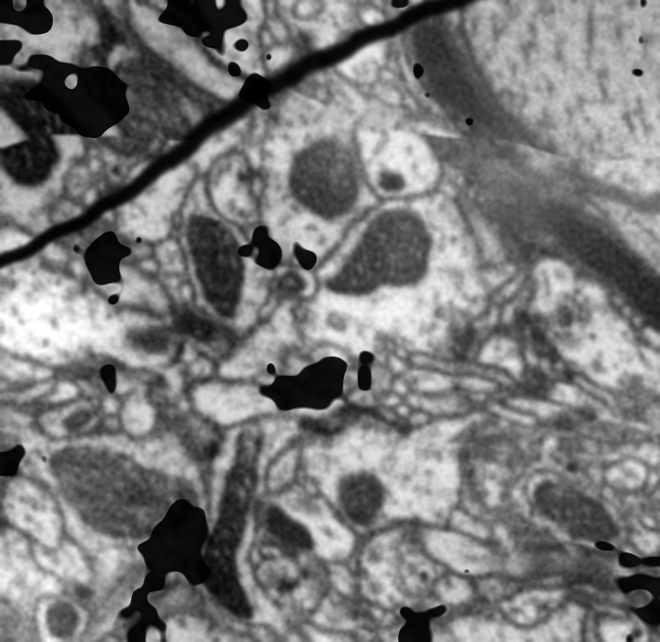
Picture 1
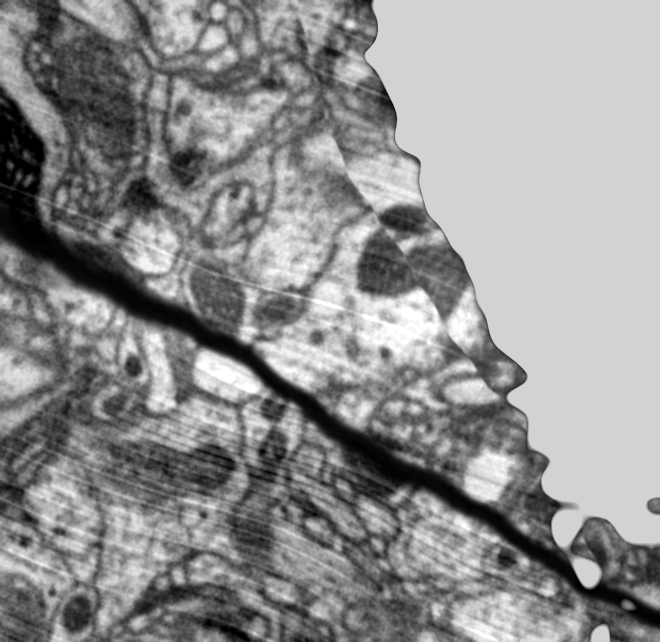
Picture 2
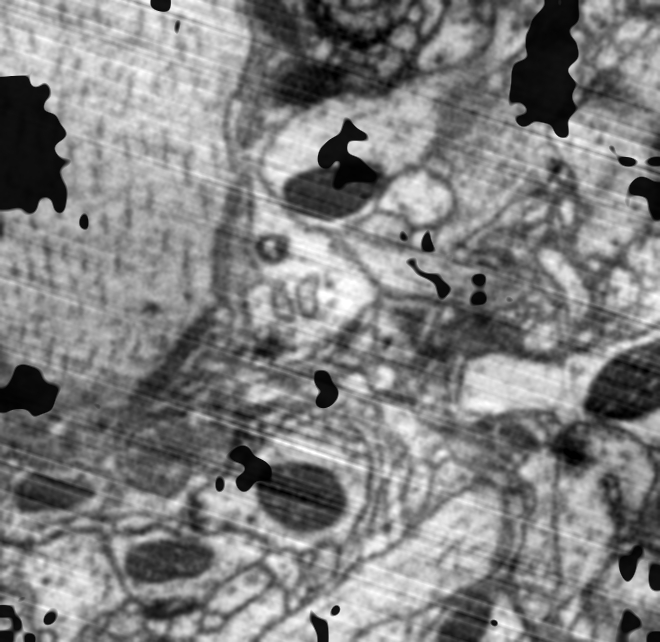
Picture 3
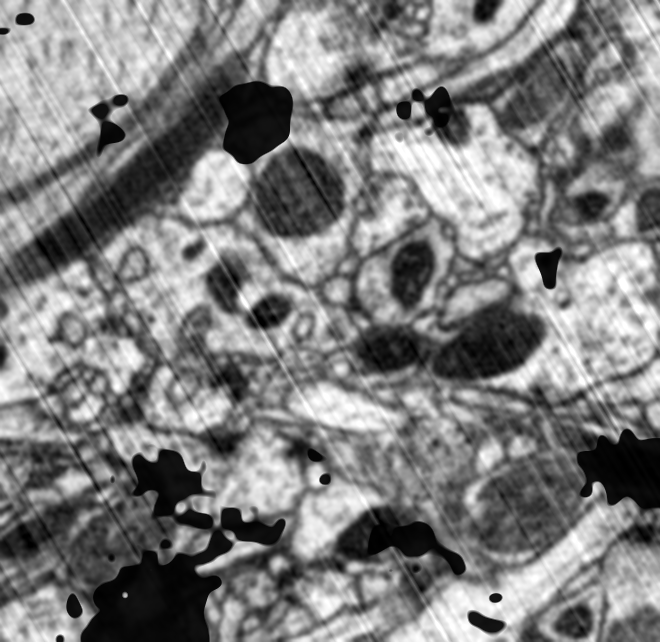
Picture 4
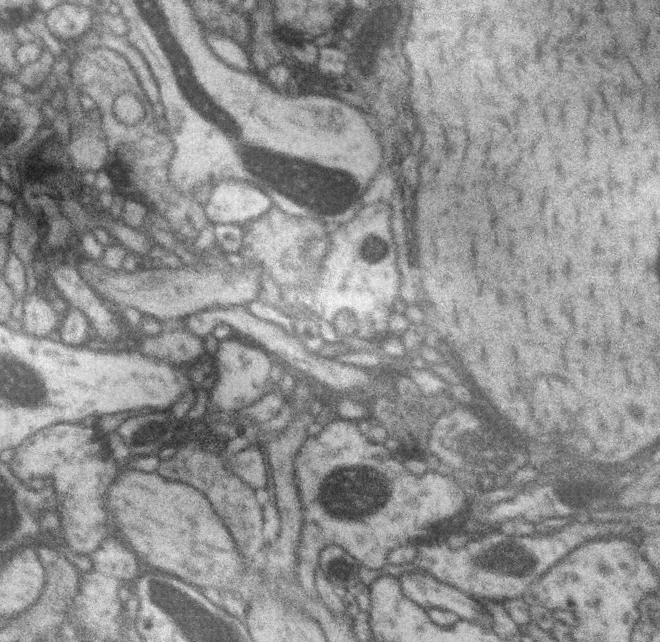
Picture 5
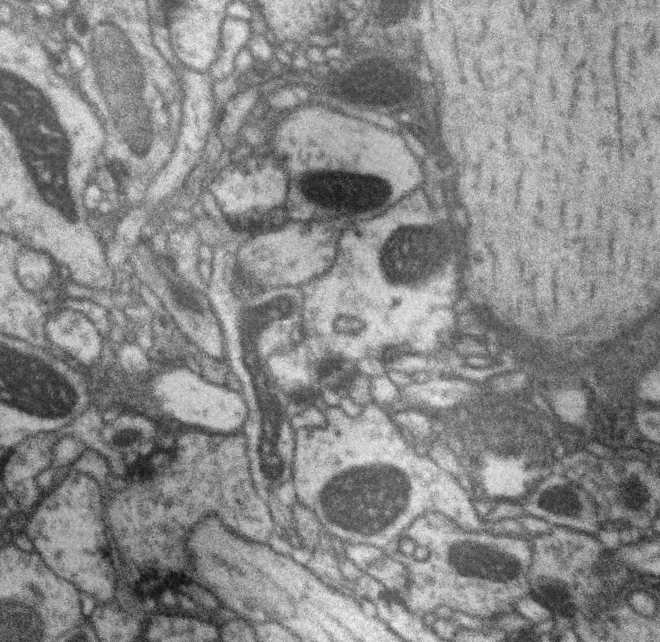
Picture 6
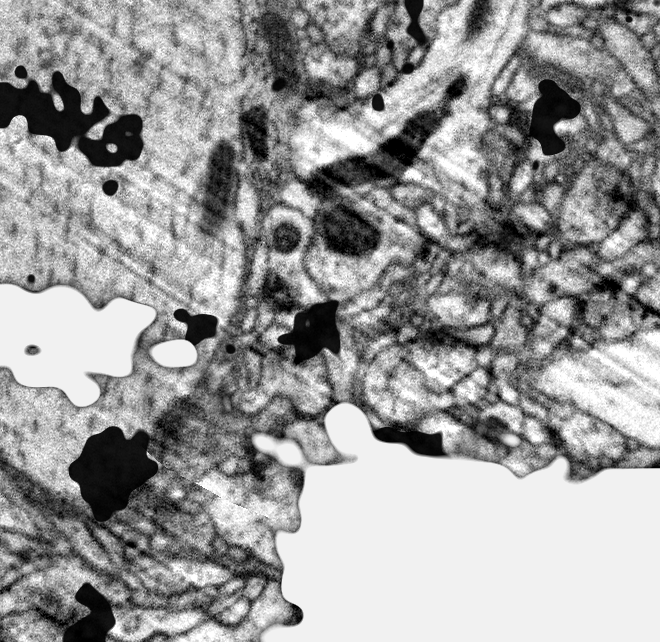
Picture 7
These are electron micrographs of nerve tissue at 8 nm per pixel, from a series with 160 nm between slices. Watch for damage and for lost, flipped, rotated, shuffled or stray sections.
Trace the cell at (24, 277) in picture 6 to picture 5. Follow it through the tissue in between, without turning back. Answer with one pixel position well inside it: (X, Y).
(40, 319)

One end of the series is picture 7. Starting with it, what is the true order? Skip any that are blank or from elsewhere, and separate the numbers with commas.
7, 5, 3, 6, 2, 1, 4

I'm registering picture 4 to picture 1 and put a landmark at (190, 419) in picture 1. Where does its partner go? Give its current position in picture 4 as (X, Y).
(443, 432)

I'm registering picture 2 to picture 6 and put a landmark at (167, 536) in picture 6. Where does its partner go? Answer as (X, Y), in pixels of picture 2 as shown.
(168, 502)

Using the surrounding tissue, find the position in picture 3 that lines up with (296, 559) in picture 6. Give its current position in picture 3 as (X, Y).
(363, 559)

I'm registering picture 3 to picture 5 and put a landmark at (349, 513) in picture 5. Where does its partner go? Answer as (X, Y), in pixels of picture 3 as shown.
(310, 513)

